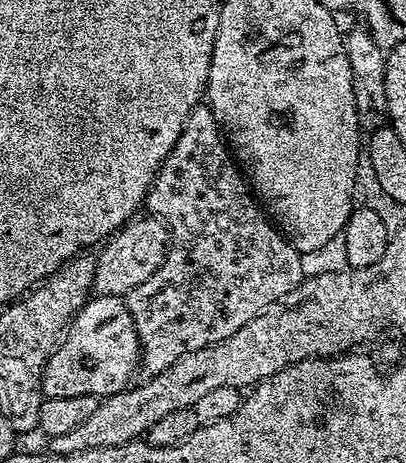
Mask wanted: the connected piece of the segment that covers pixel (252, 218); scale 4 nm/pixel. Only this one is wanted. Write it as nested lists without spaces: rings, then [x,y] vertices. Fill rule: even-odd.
[[[190,178],[190,186],[178,186],[178,198],[182,198],[182,194],[186,194],[186,199],[190,201],[192,198],[210,198],[205,201],[206,206],[198,206],[198,210],[190,217],[194,220],[194,226],[190,226],[192,234],[184,235],[184,240],[189,240],[190,246],[182,246],[182,250],[178,250],[178,254],[174,254],[174,258],[165,258],[162,267],[149,276],[148,280],[140,284],[135,290],[130,291],[128,295],[128,312],[134,321],[134,327],[138,333],[138,345],[140,347],[140,366],[143,371],[147,370],[147,375],[153,376],[164,372],[168,368],[172,368],[172,364],[176,364],[176,360],[180,360],[186,354],[196,352],[205,346],[214,346],[217,342],[223,342],[228,336],[232,336],[232,332],[236,332],[240,328],[244,328],[244,324],[248,324],[248,320],[252,320],[260,311],[266,310],[269,306],[280,301],[284,296],[288,296],[288,292],[295,290],[301,282],[304,281],[302,272],[302,255],[298,249],[286,239],[286,235],[278,229],[277,225],[264,213],[263,207],[249,193],[241,194],[238,190],[226,190],[226,186],[222,180],[215,182],[198,182],[198,186],[194,186],[194,178]],[[202,230],[211,230],[213,234],[226,234],[223,238],[219,237],[211,246],[194,246],[194,240],[198,238],[198,234],[202,234]],[[237,230],[242,230],[242,235],[234,234]]]

